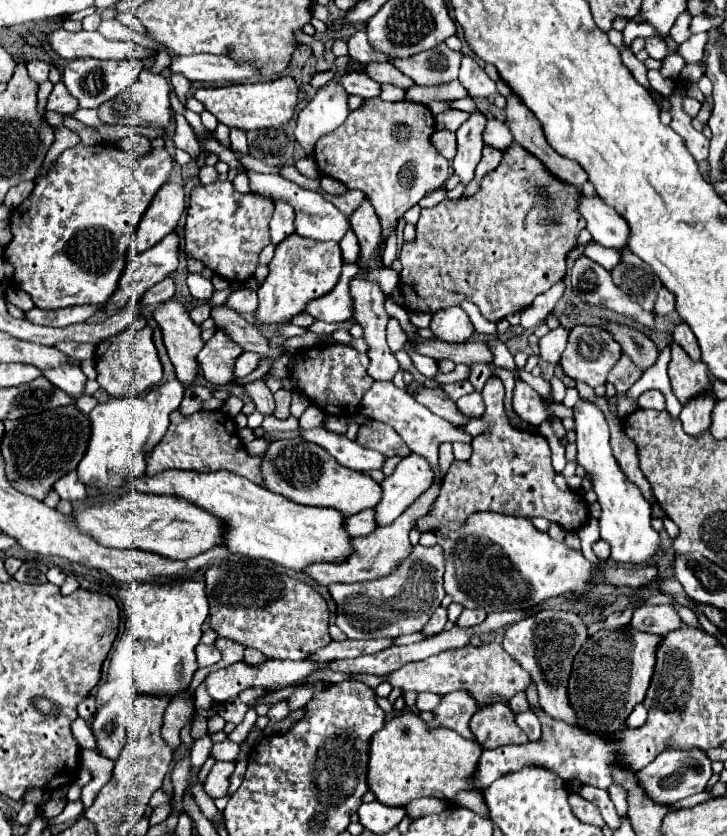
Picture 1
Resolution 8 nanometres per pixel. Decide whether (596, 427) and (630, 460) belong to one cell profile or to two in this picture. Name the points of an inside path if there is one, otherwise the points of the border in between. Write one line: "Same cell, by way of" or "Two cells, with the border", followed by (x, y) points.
Two cells, with the border (588, 401), (597, 404), (597, 407), (603, 412), (610, 429), (610, 446), (613, 455), (617, 458), (620, 466), (622, 466), (623, 473), (639, 487)

